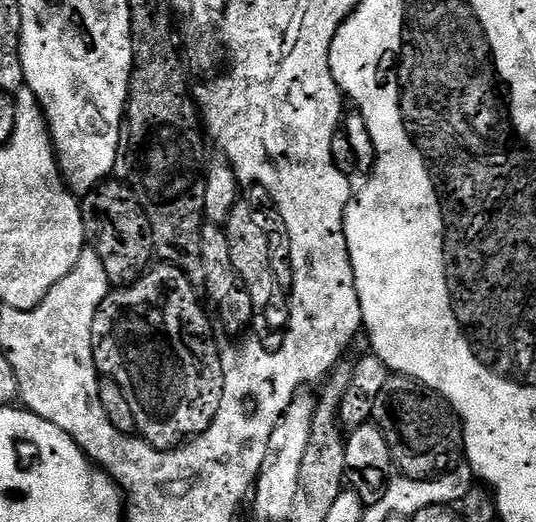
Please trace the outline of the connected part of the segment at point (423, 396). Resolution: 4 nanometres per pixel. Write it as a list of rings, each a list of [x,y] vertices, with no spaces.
[[[388,377],[381,396],[377,396],[373,421],[382,428],[400,475],[434,479],[464,461],[463,423],[459,421],[456,407],[442,394],[435,394],[413,378]]]

